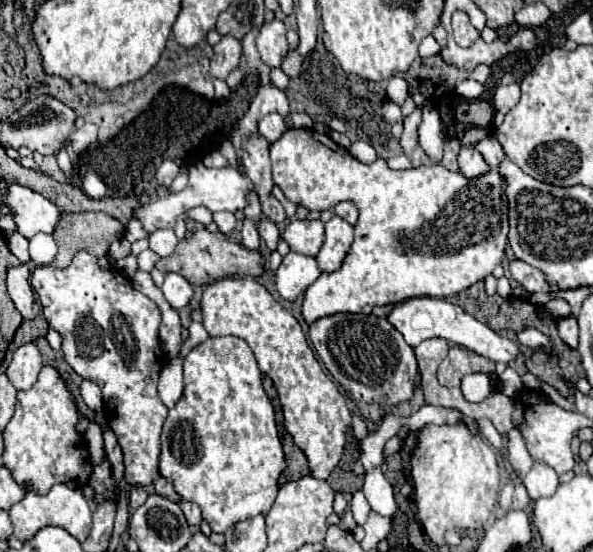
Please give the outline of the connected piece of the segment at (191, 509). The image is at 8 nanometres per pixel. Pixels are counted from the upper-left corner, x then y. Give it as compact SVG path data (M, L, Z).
M182 500L182 502L180 502L180 508L182 508L182 512L184 512L184 516L186 516L186 520L188 520L190 526L198 526L198 524L202 522L202 516L200 516L200 508L198 508L198 504Z

